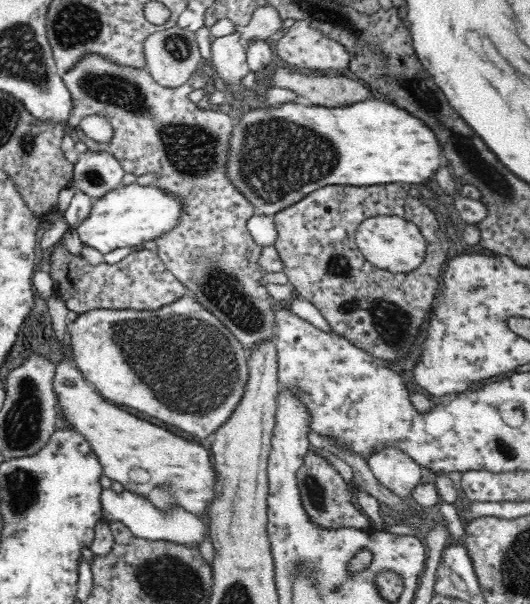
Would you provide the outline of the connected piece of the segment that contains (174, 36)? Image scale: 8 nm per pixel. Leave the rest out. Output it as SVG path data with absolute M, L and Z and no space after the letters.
M177 26L163 27L160 31L150 34L144 44L146 53L146 70L150 76L160 85L166 88L182 86L190 80L192 74L200 70L204 59L198 51L196 35L193 32L182 30Z

